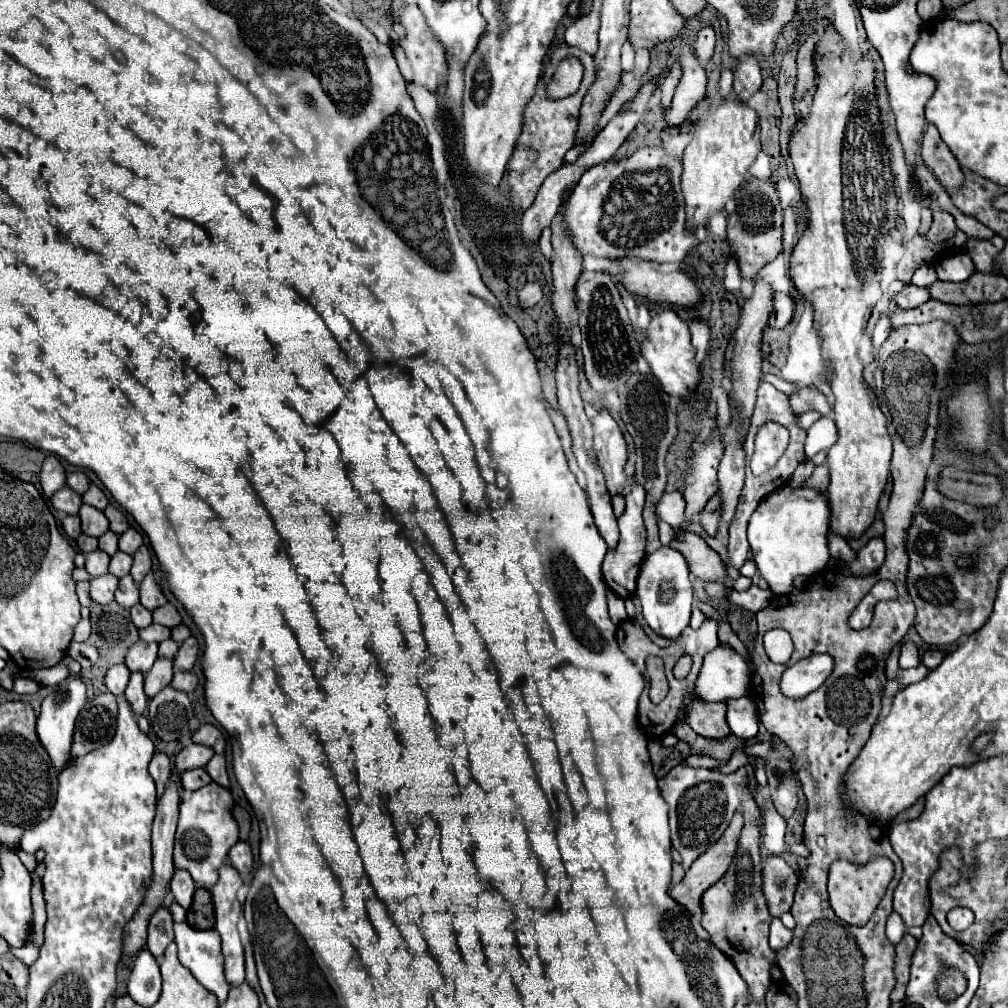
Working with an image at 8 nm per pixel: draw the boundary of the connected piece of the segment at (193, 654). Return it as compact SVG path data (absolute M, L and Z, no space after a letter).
M189 637L179 645L179 653L175 655L173 665L183 671L191 671L197 661L197 655L199 655L199 643L195 637Z

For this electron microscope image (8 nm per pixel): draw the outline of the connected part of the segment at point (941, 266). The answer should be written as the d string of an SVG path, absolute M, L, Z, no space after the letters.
M957 253L935 263L935 271L939 281L965 281L975 271L975 265L967 253Z

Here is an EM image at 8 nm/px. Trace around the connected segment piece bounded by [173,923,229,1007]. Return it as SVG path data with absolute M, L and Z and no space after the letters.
M175 923L175 943L179 961L195 979L217 997L219 1007L225 1003L229 987L223 979L223 955L219 955L219 933L215 929L195 931L187 923Z

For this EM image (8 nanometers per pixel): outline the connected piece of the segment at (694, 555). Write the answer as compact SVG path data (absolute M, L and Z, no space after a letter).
M677 533L669 545L683 553L689 563L689 571L693 571L701 581L721 581L737 591L745 591L752 585L752 580L745 576L729 580L721 557L695 533Z

